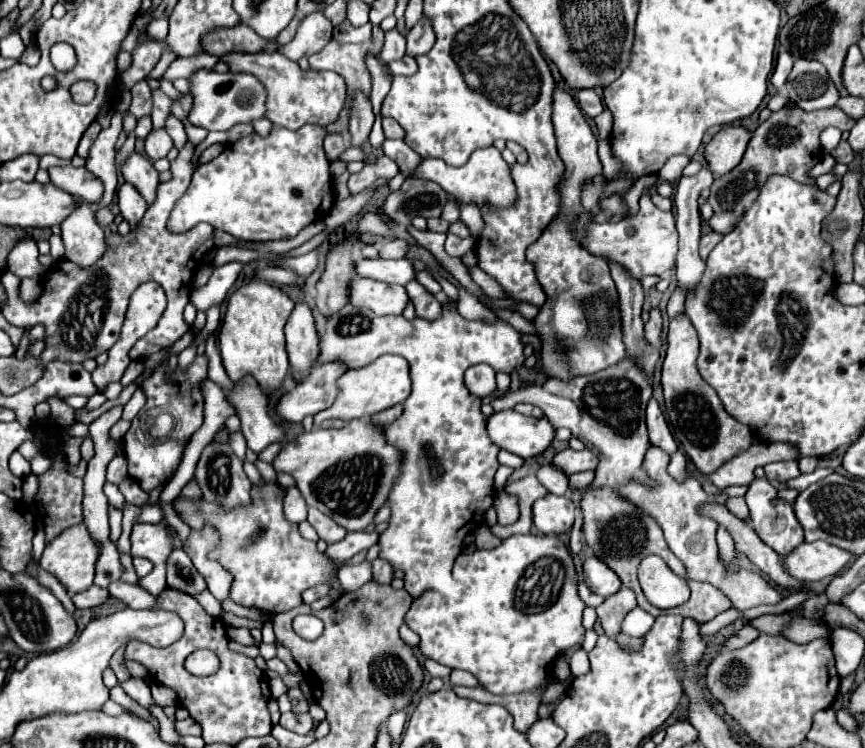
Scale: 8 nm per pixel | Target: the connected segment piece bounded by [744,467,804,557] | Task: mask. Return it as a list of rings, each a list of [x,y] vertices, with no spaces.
[[[758,467],[758,469],[754,471],[754,479],[752,479],[752,483],[748,485],[748,493],[744,495],[744,499],[746,499],[748,507],[750,507],[752,527],[756,529],[758,537],[760,537],[766,545],[770,545],[776,553],[780,553],[780,555],[784,557],[786,553],[792,553],[792,551],[798,547],[798,543],[804,541],[802,525],[798,523],[792,505],[786,503],[786,501],[782,501],[782,499],[778,497],[776,487],[770,485],[770,481],[766,479],[762,467]]]

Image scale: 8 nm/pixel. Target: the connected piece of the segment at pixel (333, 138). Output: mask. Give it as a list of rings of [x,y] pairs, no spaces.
[[[328,135],[324,139],[324,149],[328,159],[338,159],[346,151],[346,141],[342,135]]]

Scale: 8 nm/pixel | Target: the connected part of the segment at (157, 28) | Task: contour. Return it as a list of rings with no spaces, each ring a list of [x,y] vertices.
[[[156,19],[148,25],[148,37],[154,37],[154,41],[166,39],[168,33],[168,19]]]

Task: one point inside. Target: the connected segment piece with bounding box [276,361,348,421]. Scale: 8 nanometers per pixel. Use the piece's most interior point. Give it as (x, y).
(317, 392)

